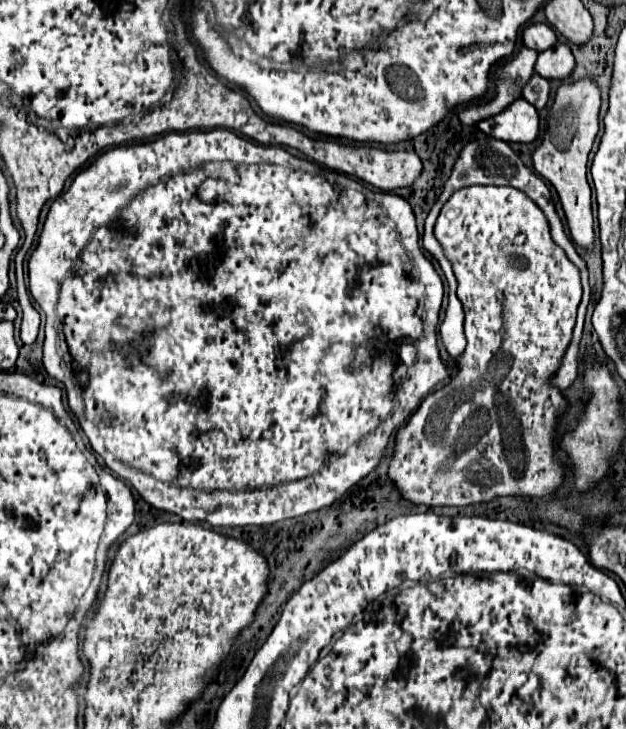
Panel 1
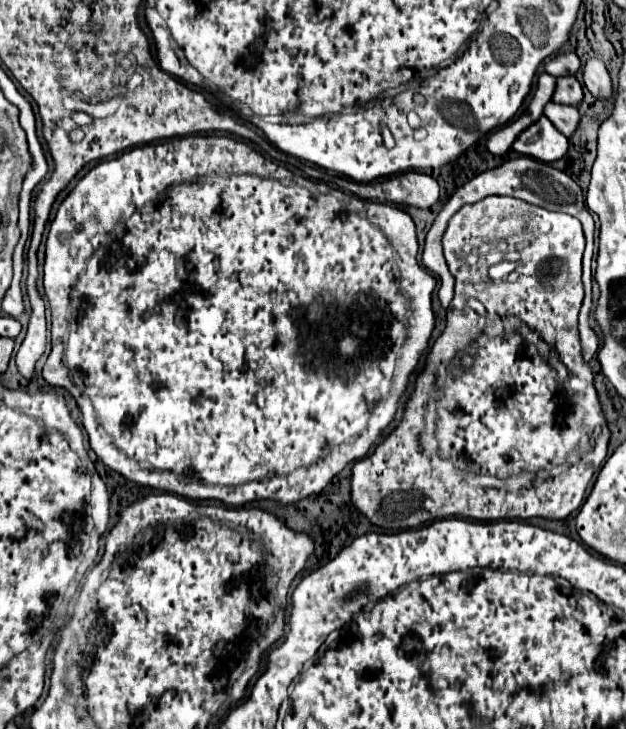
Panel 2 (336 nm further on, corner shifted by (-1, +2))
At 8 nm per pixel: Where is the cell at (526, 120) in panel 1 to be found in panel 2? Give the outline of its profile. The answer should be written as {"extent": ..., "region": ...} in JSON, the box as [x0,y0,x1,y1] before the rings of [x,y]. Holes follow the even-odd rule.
{"extent":[512,115,568,163],"region":[[[542,115],[536,123],[518,135],[518,139],[512,143],[512,151],[550,163],[564,157],[568,151],[568,139],[558,133],[558,129],[554,129],[548,117]]]}

